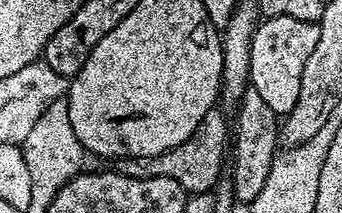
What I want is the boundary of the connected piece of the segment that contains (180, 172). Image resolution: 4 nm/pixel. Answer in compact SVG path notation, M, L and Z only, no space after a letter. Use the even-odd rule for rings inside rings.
M219 107L209 110L205 119L201 119L197 131L193 131L193 135L185 139L185 143L161 155L118 158L117 172L126 177L140 177L141 179L157 179L158 177L173 179L181 183L181 187L188 195L212 192L220 184L219 176L222 173L224 176L225 166L229 161L229 142L233 137L233 129L229 124L228 116L226 119L222 111L224 112Z

